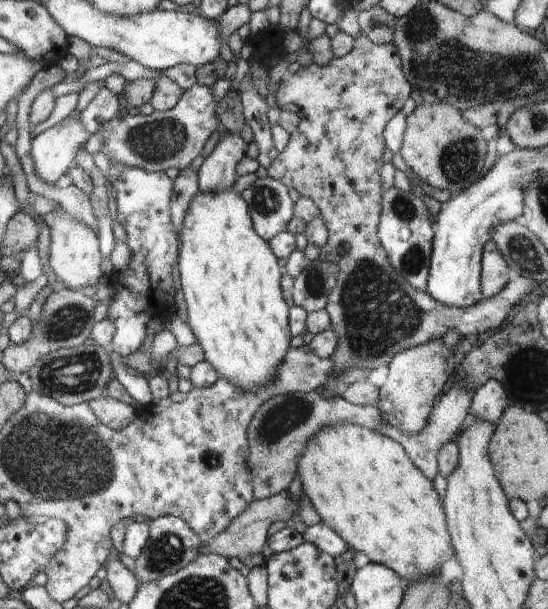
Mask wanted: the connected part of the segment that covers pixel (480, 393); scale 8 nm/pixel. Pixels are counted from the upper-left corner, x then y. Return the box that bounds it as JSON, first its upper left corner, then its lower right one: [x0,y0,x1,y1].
[470,379,509,426]

